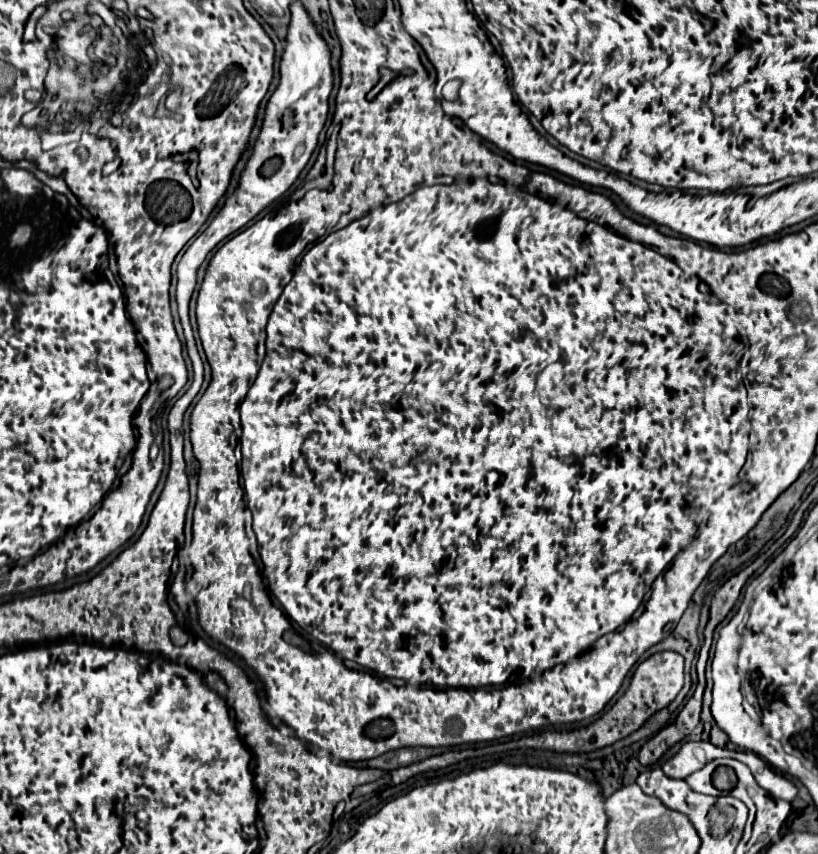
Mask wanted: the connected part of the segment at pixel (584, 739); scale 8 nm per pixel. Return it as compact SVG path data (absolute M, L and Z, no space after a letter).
M672 650L656 652L636 668L628 690L616 700L616 704L608 712L602 714L602 718L598 722L575 731L548 732L546 746L550 746L550 750L556 752L588 753L604 748L608 744L614 744L614 742L626 738L628 734L632 734L634 730L638 730L654 712L668 706L680 692L682 684L684 684L684 658Z

